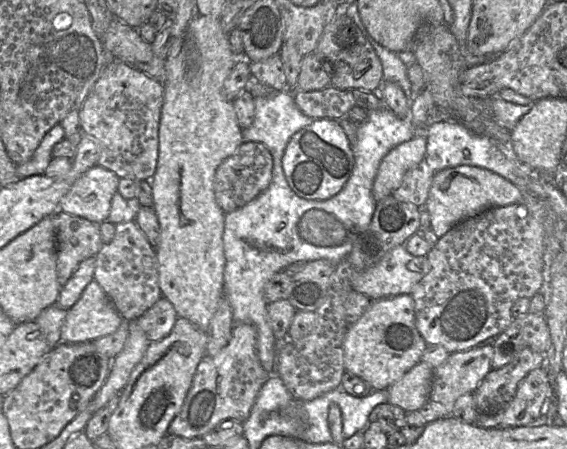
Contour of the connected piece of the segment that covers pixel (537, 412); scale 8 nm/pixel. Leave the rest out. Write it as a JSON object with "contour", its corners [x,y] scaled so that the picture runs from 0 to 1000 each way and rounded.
{"contour":[[[961,815],[935,826],[915,853],[899,898],[882,915],[882,951],[915,951],[951,942],[970,875]]]}

